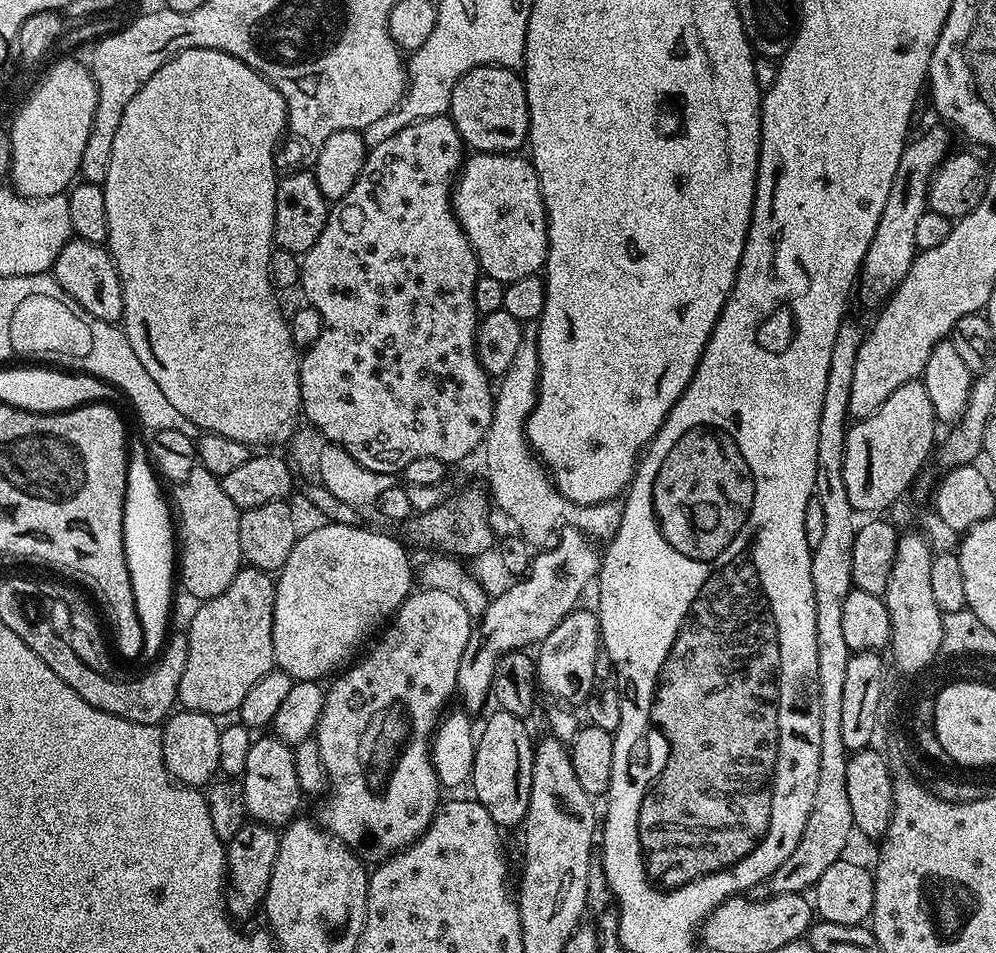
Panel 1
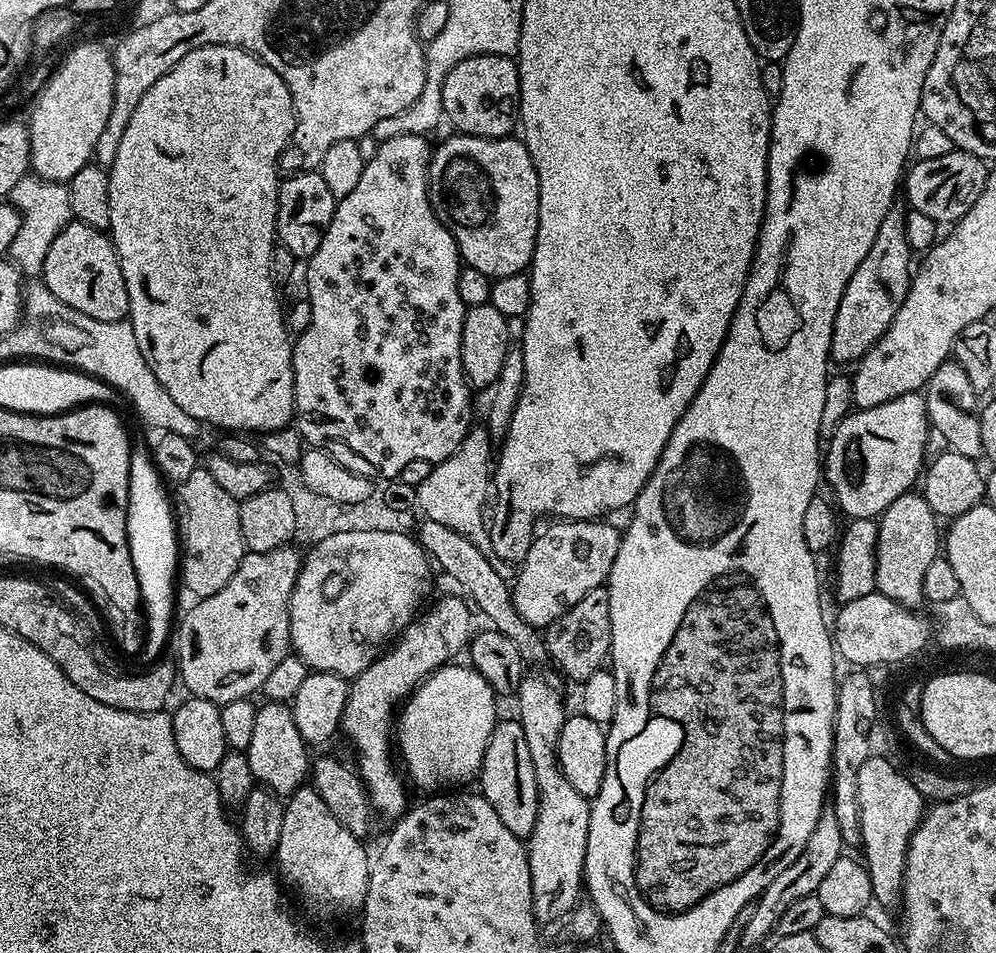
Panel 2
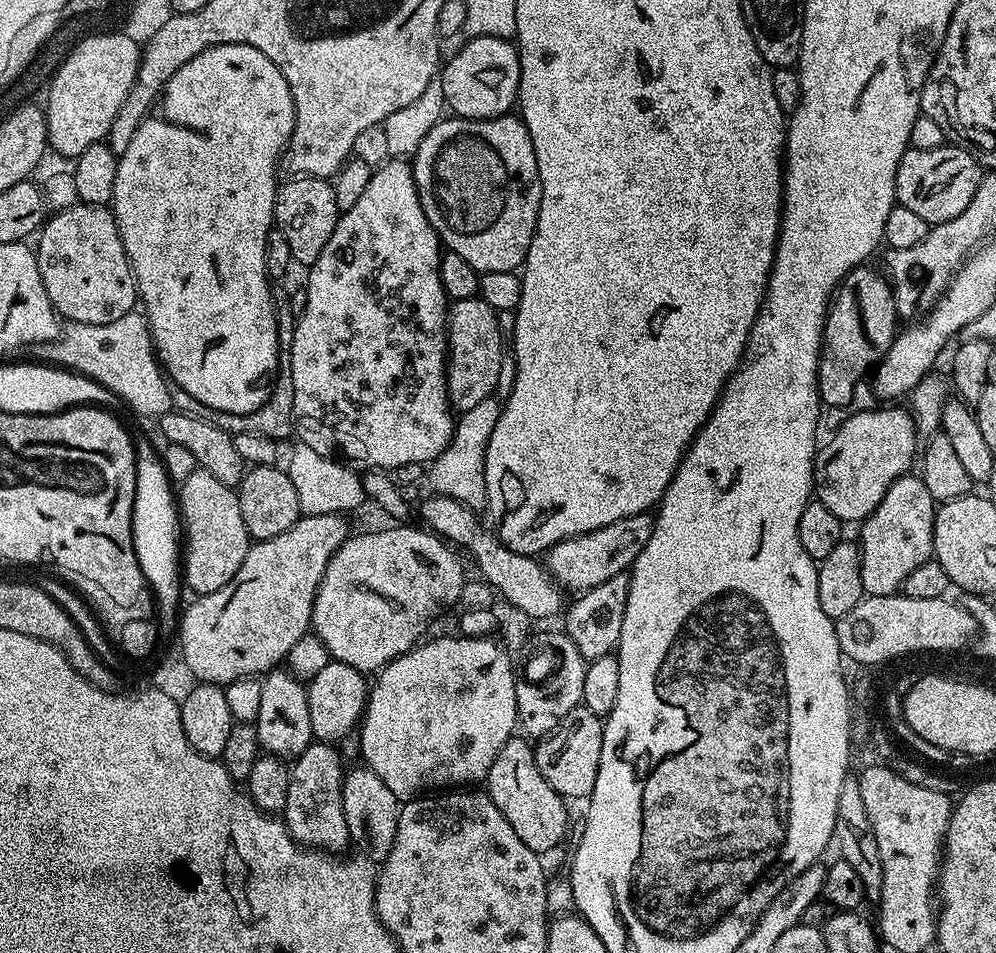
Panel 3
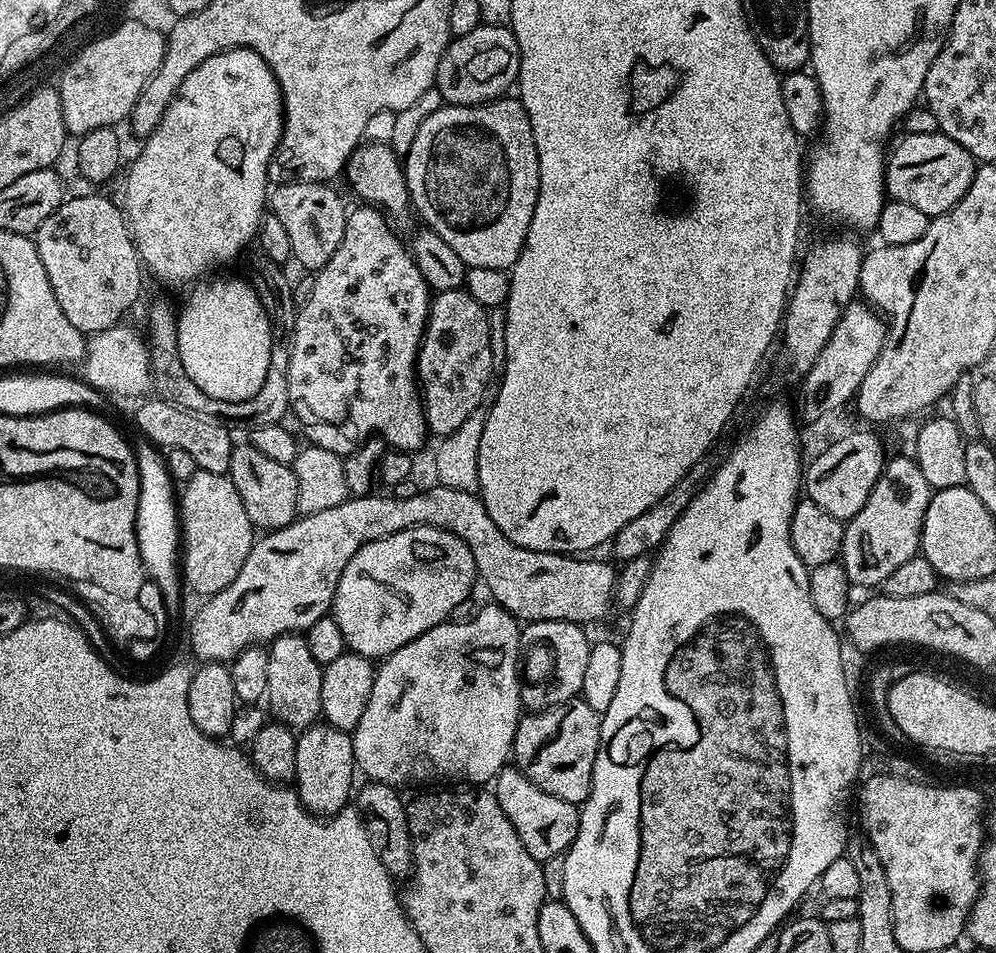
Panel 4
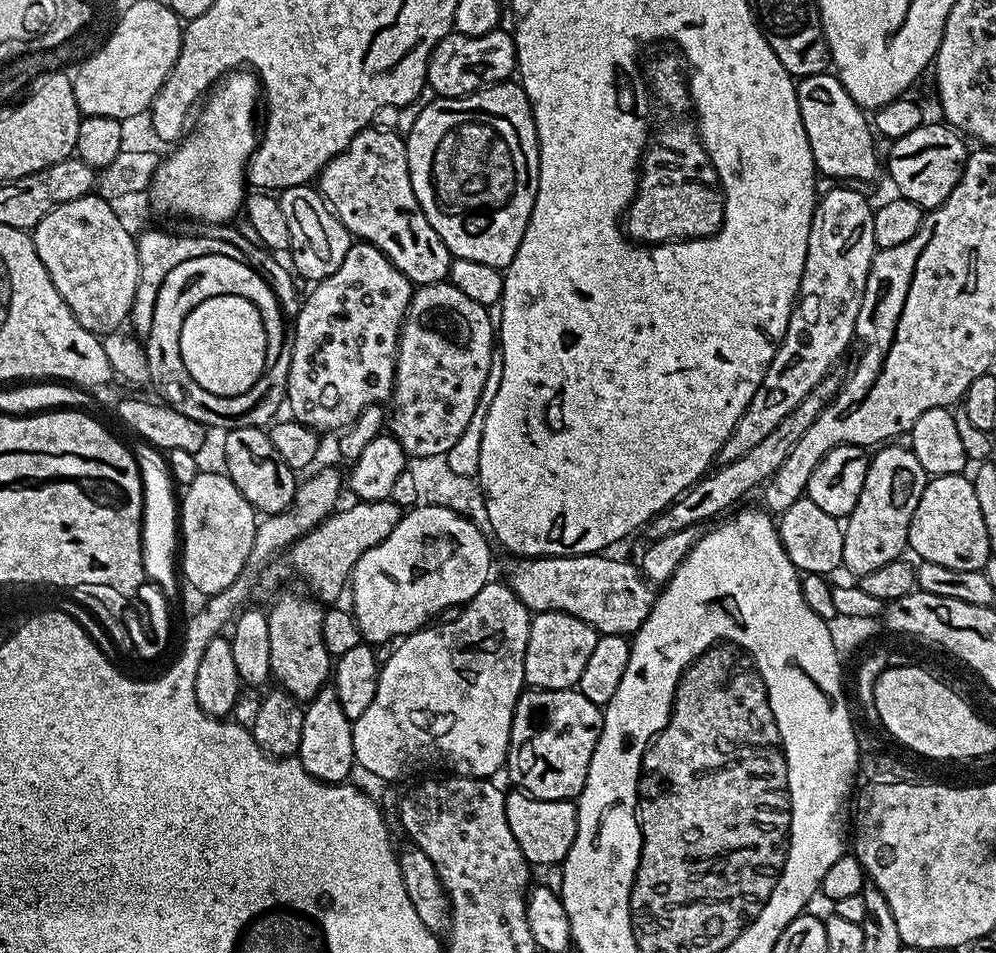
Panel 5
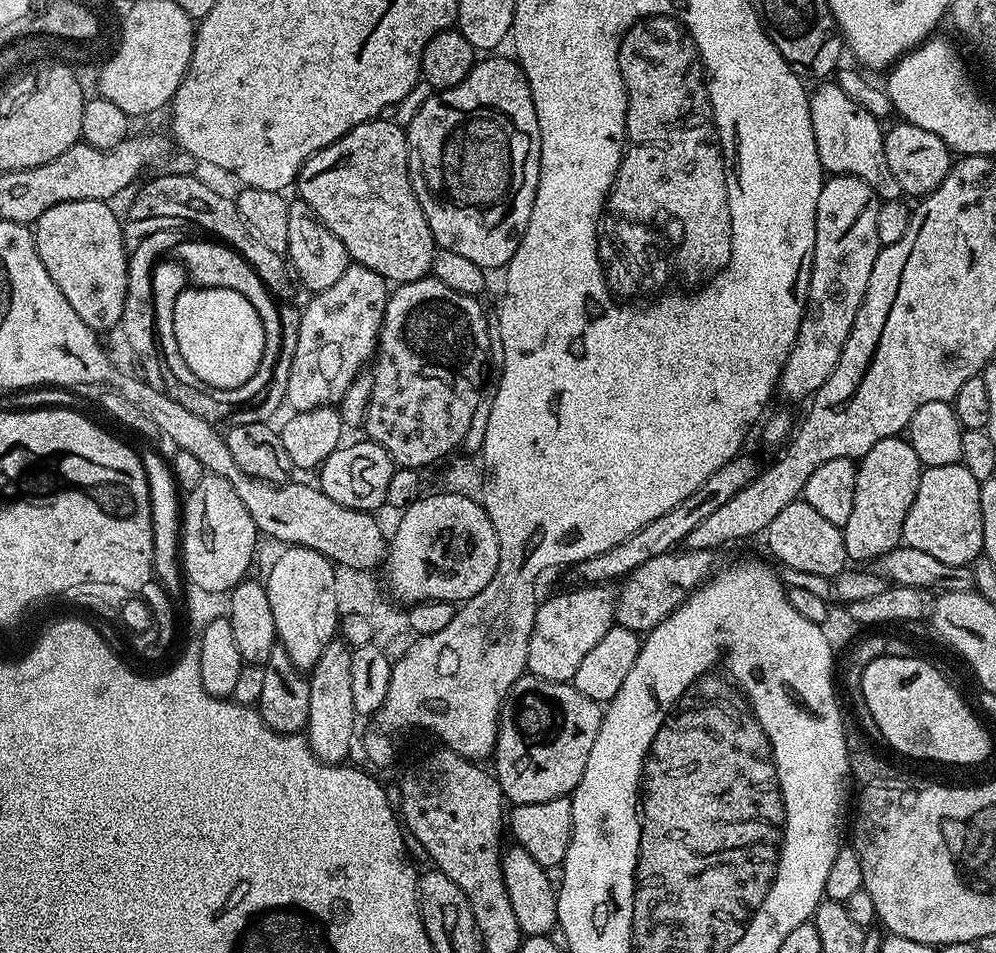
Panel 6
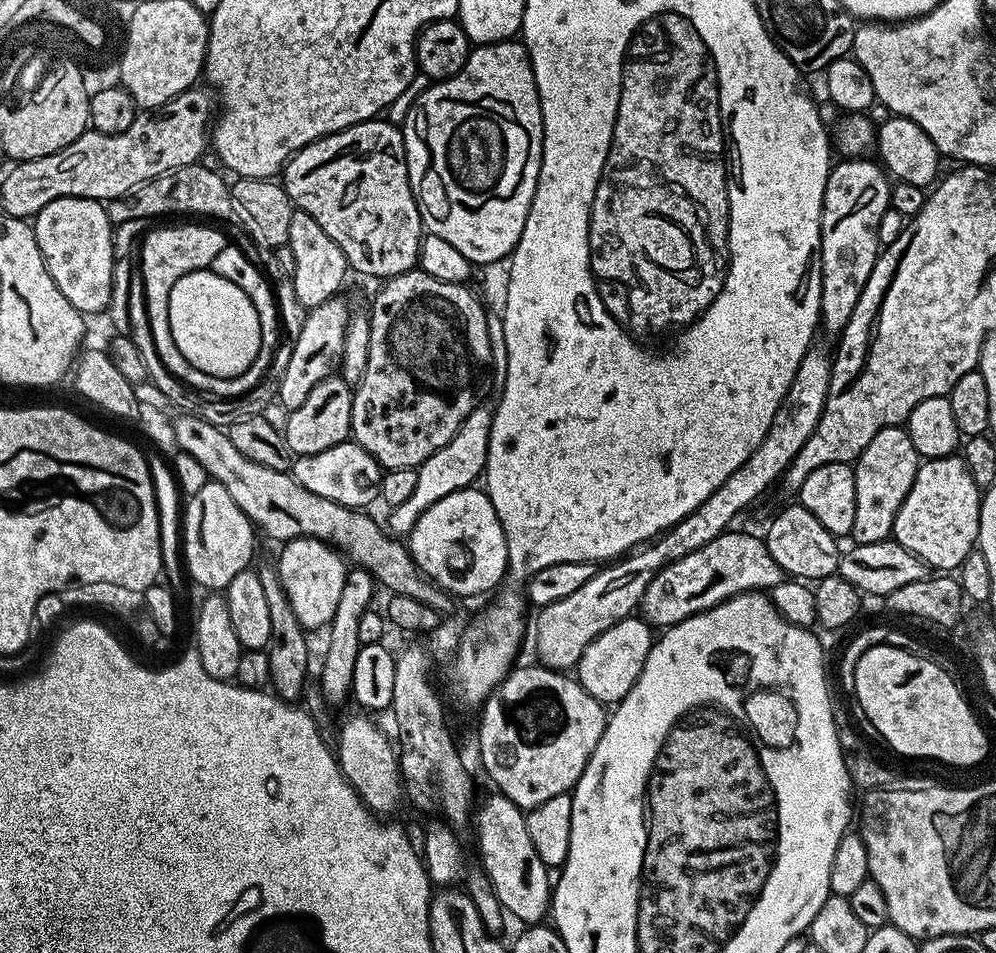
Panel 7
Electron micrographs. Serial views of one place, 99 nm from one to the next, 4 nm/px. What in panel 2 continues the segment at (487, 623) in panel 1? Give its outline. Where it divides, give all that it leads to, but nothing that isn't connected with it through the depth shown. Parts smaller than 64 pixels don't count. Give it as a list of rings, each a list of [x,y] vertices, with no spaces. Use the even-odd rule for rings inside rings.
[[[558,520],[528,545],[526,558],[512,584],[512,600],[522,618],[537,628],[547,628],[569,612],[592,589],[608,579],[622,537],[608,520]]]

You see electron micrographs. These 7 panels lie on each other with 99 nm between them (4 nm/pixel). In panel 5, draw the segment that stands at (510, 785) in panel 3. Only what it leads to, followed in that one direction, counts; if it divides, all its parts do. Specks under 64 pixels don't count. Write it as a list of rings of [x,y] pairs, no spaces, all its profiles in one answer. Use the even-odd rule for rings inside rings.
[[[519,790],[509,791],[504,801],[506,802],[506,822],[510,822],[510,830],[518,846],[522,846],[522,854],[528,859],[529,865],[563,865],[570,846],[574,846],[574,838],[578,830],[576,804],[570,800],[534,798],[527,792]]]

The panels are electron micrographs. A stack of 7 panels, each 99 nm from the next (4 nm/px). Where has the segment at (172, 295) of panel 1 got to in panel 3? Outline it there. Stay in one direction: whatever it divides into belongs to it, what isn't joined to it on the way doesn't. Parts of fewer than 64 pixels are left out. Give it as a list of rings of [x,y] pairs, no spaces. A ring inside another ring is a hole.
[[[216,44],[213,48],[202,50],[186,66],[182,66],[166,82],[162,95],[158,100],[158,108],[172,124],[180,128],[148,128],[141,126],[130,138],[130,146],[116,161],[116,177],[114,178],[114,194],[110,205],[116,216],[116,225],[124,243],[128,260],[132,263],[132,276],[136,280],[136,290],[142,311],[148,318],[148,329],[152,332],[154,351],[166,373],[167,379],[175,387],[186,390],[190,398],[198,398],[202,406],[210,406],[226,414],[250,414],[258,410],[266,402],[268,393],[274,383],[273,373],[280,364],[280,348],[276,333],[276,306],[274,291],[268,283],[270,277],[266,270],[266,242],[269,232],[274,228],[276,214],[276,163],[281,163],[288,139],[292,136],[296,111],[294,98],[290,94],[290,86],[286,86],[286,78],[282,78],[282,70],[262,54],[262,50],[254,50],[249,44]],[[144,240],[180,240],[180,244],[172,244],[160,252],[155,260],[148,256],[144,260]]]

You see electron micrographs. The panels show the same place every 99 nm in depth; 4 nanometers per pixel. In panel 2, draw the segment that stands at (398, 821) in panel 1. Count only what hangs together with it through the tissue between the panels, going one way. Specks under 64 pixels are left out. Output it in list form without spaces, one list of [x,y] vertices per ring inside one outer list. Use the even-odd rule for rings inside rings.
[[[460,594],[444,595],[433,608],[425,607],[415,620],[411,620],[391,647],[381,652],[373,664],[366,666],[348,689],[342,732],[356,747],[355,767],[364,781],[368,797],[372,799],[373,809],[380,811],[381,808],[392,822],[399,820],[410,807],[409,789],[394,759],[394,713],[430,673],[453,663],[459,657],[456,655],[467,649],[474,635],[474,612],[469,601]]]

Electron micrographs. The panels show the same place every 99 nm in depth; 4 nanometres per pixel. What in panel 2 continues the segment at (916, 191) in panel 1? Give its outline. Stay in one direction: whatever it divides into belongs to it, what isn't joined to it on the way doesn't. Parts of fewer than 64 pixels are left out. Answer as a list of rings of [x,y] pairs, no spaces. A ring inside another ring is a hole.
[[[893,206],[886,218],[882,218],[882,226],[878,226],[878,235],[874,237],[874,246],[870,246],[870,250],[866,250],[866,258],[858,262],[854,278],[846,282],[832,331],[831,359],[835,363],[837,360],[840,364],[851,365],[861,360],[880,341],[882,334],[886,334],[886,330],[894,322],[894,314],[898,314],[906,298],[910,277],[914,272],[914,251],[907,241],[906,212],[901,208]]]

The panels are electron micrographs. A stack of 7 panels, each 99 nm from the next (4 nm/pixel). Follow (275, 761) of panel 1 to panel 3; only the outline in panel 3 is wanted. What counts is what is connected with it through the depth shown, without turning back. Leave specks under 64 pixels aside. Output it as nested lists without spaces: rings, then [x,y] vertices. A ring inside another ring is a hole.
[[[272,670],[260,680],[262,699],[258,705],[258,718],[254,721],[258,742],[265,753],[281,758],[301,756],[313,743],[310,726],[310,702],[305,681],[291,671]]]

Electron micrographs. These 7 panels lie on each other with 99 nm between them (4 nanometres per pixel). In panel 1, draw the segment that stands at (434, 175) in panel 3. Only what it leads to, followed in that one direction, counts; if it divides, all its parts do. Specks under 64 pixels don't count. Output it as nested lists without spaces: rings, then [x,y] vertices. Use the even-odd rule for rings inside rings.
[[[477,152],[469,155],[465,159],[452,189],[452,209],[456,215],[456,220],[462,225],[464,232],[468,236],[470,246],[476,251],[476,263],[479,271],[490,278],[498,278],[505,285],[514,282],[518,278],[537,275],[543,269],[544,261],[548,258],[548,212],[544,208],[544,199],[540,193],[538,174],[534,170],[531,159],[524,157],[523,160],[522,157],[523,155],[509,154],[507,152]]]

